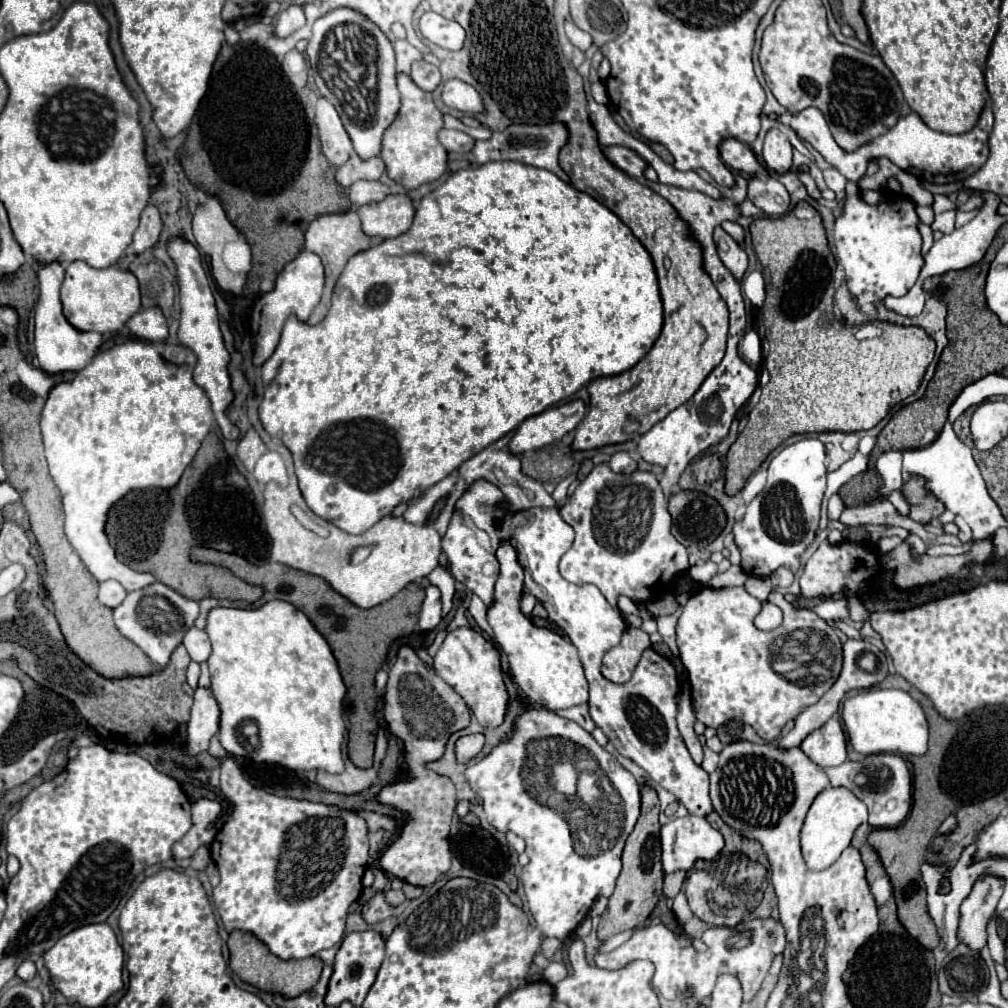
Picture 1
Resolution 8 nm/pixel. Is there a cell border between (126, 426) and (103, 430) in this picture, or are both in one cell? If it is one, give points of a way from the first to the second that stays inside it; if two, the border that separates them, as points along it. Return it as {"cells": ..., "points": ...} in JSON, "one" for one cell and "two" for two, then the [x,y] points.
{"cells":"one","points":[[125,427]]}

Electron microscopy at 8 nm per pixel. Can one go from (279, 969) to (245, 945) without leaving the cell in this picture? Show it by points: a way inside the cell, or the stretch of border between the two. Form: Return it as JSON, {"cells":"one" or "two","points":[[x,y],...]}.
{"cells":"one","points":[[256,963]]}

